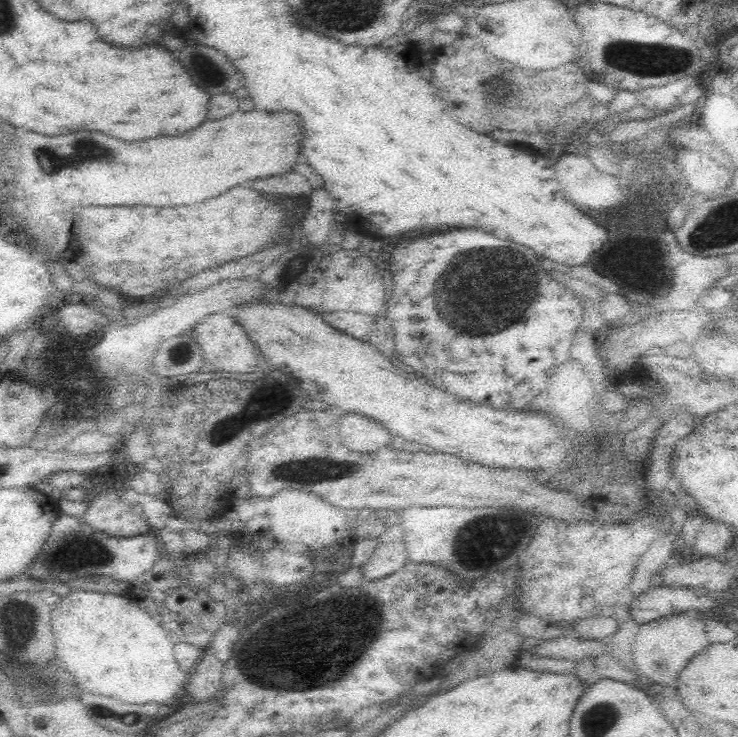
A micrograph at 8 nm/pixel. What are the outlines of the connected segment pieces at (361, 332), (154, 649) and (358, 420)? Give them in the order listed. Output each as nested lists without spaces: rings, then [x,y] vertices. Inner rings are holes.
[[[322,311],[321,317],[324,322],[331,324],[336,330],[341,330],[344,334],[348,333],[350,336],[357,338],[358,340],[366,340],[369,331],[375,324],[375,319],[371,318],[369,315],[362,313],[355,313],[352,311]]]
[[[92,590],[62,591],[60,602],[50,614],[50,626],[55,640],[56,658],[77,681],[82,690],[96,694],[98,698],[120,698],[128,704],[148,702],[170,702],[180,690],[184,694],[188,672],[180,669],[174,658],[174,644],[166,631],[148,612],[136,606],[136,602],[117,594],[100,593]]]
[[[342,413],[340,418],[340,438],[342,444],[356,452],[376,452],[386,446],[393,437],[390,432],[376,420],[356,413]]]

